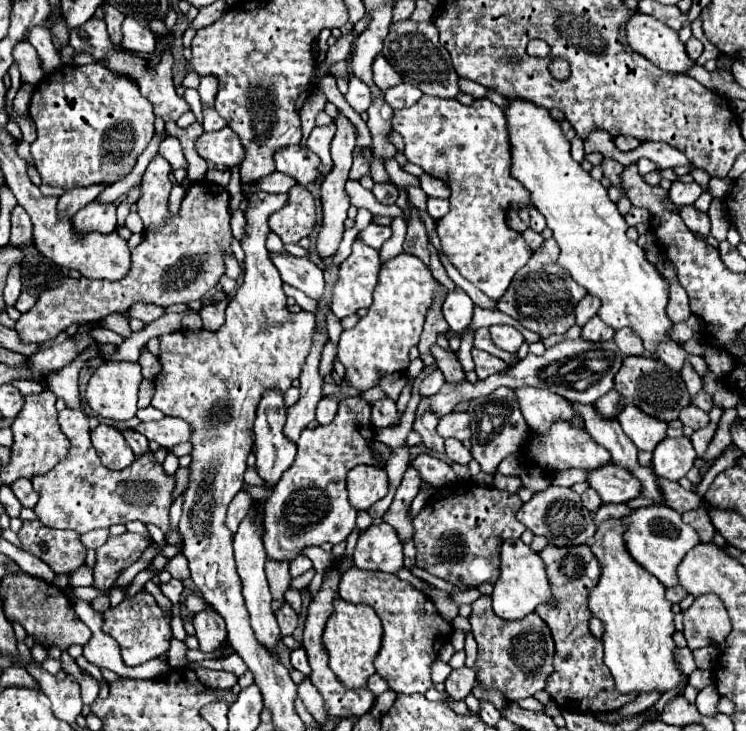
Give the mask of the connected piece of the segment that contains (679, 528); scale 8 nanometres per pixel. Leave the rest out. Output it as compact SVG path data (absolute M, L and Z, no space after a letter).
M651 505L651 507L639 507L631 511L627 517L621 519L625 525L623 541L627 547L627 553L651 575L655 575L665 587L677 585L677 565L685 557L689 549L693 549L699 543L697 533L681 521L681 515L665 505Z

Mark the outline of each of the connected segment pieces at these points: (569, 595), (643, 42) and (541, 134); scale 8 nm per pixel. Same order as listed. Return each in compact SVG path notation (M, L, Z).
M587 543L569 547L547 545L543 551L539 551L539 557L545 563L551 593L555 599L553 605L543 603L535 609L549 625L557 649L555 673L551 673L551 677L547 679L547 693L563 711L573 713L607 713L619 709L619 705L625 705L627 701L633 701L635 697L623 697L621 693L615 693L615 685L611 685L611 673L607 673L607 667L603 663L603 643L589 631L589 619L593 619L593 613L587 605L587 597L589 591L597 585L601 573L599 561L593 555L591 547Z
M631 15L625 27L625 35L629 47L659 69L687 73L687 69L695 63L687 57L685 45L679 43L677 33L671 27L655 21L651 15Z
M511 99L509 107L505 109L507 123L509 123L509 135L511 135L511 149L513 149L513 177L523 183L523 187L531 193L533 205L539 213L547 219L547 227L553 231L553 239L557 241L561 253L557 263L571 273L579 285L587 289L589 295L601 299L599 317L605 321L611 329L623 329L629 327L635 331L635 335L641 337L645 355L659 361L657 347L663 341L669 341L669 333L673 323L669 321L665 307L669 301L669 283L661 277L661 273L647 261L645 249L639 247L635 241L629 241L625 237L627 223L623 215L617 211L617 205L607 197L607 189L593 179L573 157L571 157L571 143L563 137L561 127L551 119L547 109L539 109L527 101Z

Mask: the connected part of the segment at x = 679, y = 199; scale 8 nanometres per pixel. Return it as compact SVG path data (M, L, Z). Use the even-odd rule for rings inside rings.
M675 181L669 189L669 197L677 207L685 207L685 205L693 205L699 195L703 193L703 189L693 181L693 183L679 183Z

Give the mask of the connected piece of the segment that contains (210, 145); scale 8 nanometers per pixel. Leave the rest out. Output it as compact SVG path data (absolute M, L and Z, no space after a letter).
M223 127L213 133L203 133L197 139L197 153L215 165L239 167L245 157L241 139L231 127Z

